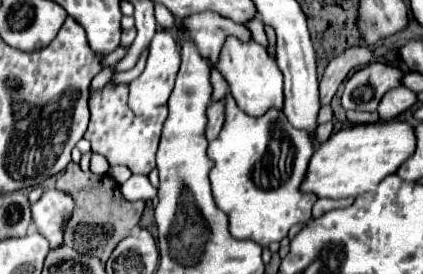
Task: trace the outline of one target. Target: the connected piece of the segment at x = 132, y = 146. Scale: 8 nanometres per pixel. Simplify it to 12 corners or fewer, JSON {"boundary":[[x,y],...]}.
{"boundary":[[127,84],[89,96],[85,138],[111,166],[147,176],[165,106],[135,116]]}

